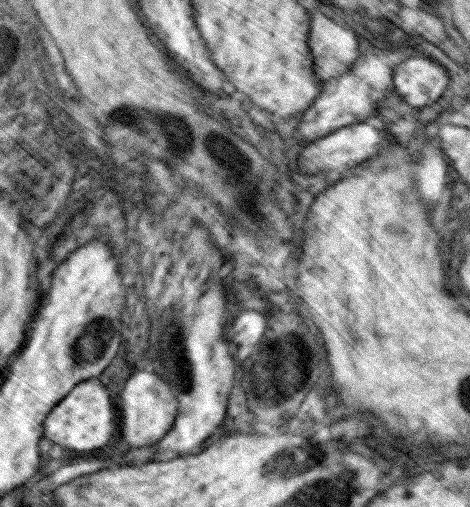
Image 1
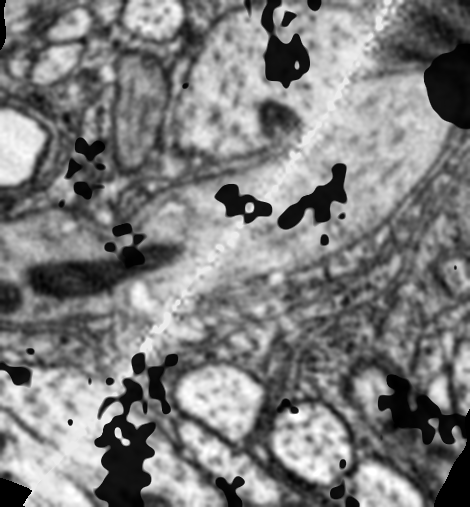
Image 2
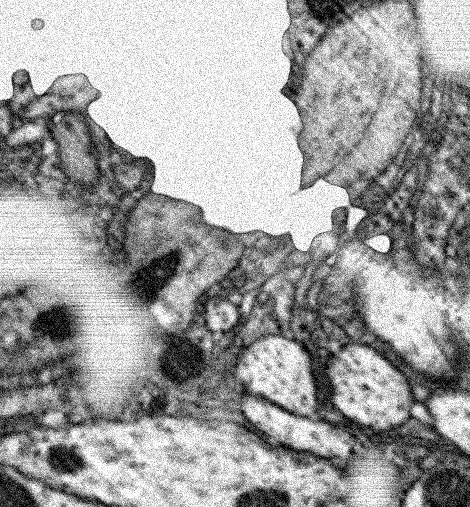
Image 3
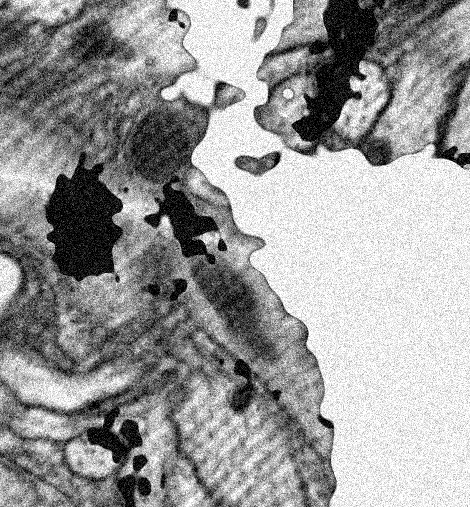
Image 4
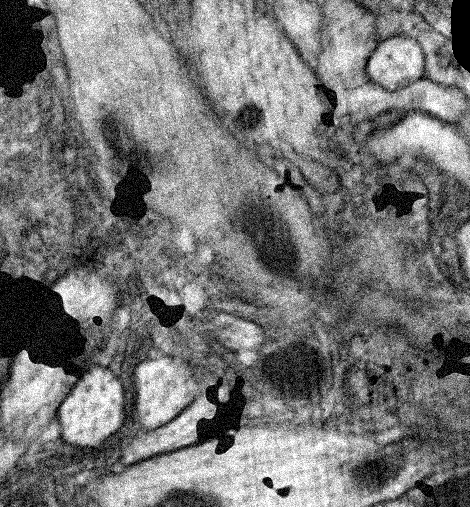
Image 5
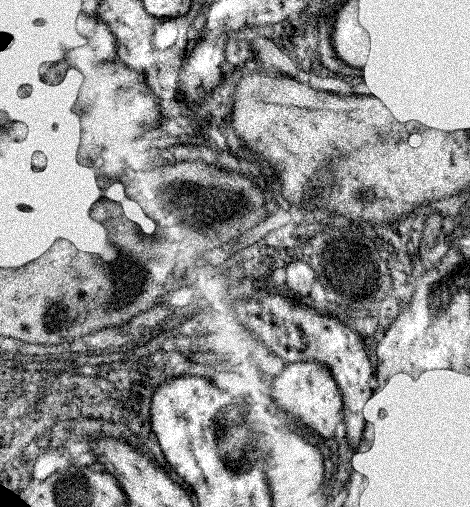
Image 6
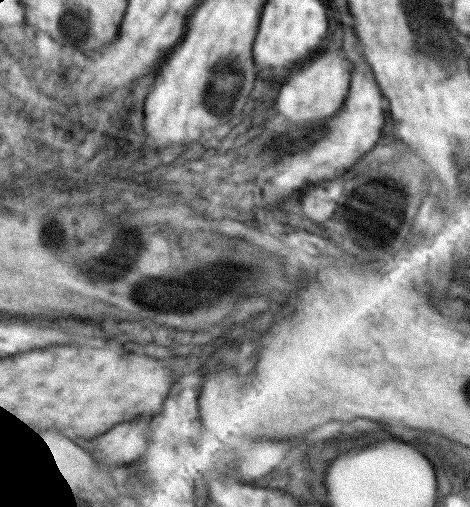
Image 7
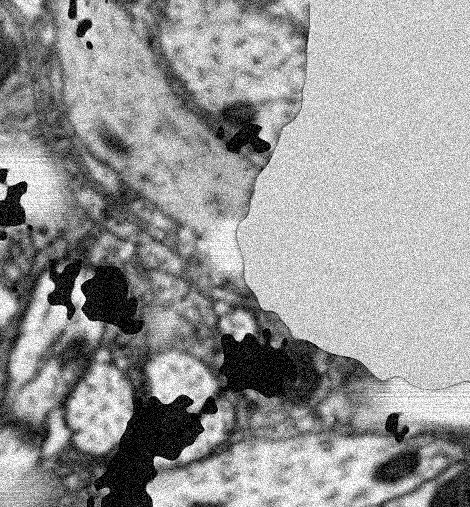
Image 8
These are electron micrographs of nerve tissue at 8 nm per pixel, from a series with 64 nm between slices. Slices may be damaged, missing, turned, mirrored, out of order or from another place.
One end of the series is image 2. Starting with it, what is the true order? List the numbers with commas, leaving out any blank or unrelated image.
2, 3, 8, 5, 4, 6, 7, 1

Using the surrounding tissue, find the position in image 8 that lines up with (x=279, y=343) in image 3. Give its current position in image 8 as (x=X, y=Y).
(x=174, y=356)

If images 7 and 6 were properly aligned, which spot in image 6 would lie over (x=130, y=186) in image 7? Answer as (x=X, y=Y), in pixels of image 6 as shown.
(x=134, y=337)

